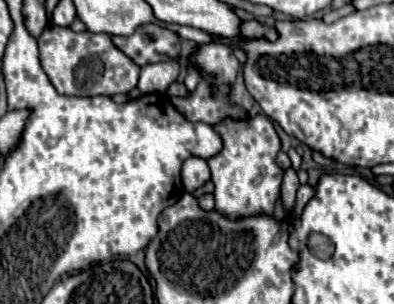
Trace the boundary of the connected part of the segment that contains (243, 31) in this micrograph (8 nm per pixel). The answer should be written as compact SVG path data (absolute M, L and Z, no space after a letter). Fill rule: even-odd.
M246 19L240 23L240 35L244 39L266 39L266 41L276 41L278 31L272 25L260 23L256 19Z

